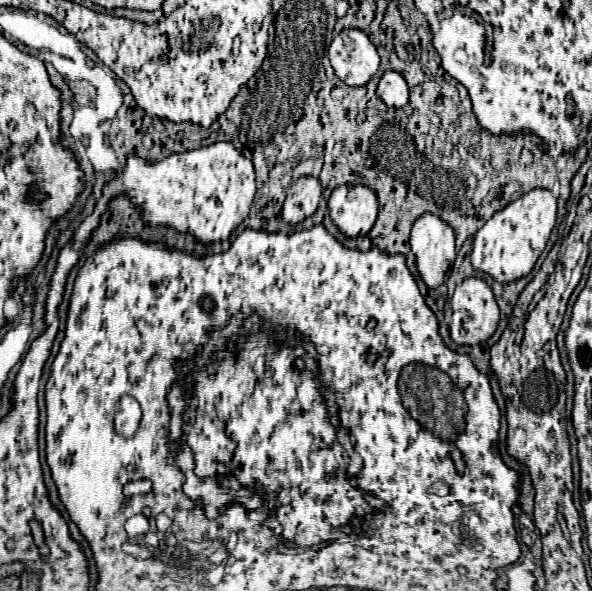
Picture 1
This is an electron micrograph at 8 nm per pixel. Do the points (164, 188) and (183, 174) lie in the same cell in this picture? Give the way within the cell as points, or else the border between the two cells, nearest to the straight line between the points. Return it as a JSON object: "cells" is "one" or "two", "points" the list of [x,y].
{"cells":"one","points":[[164,180]]}

